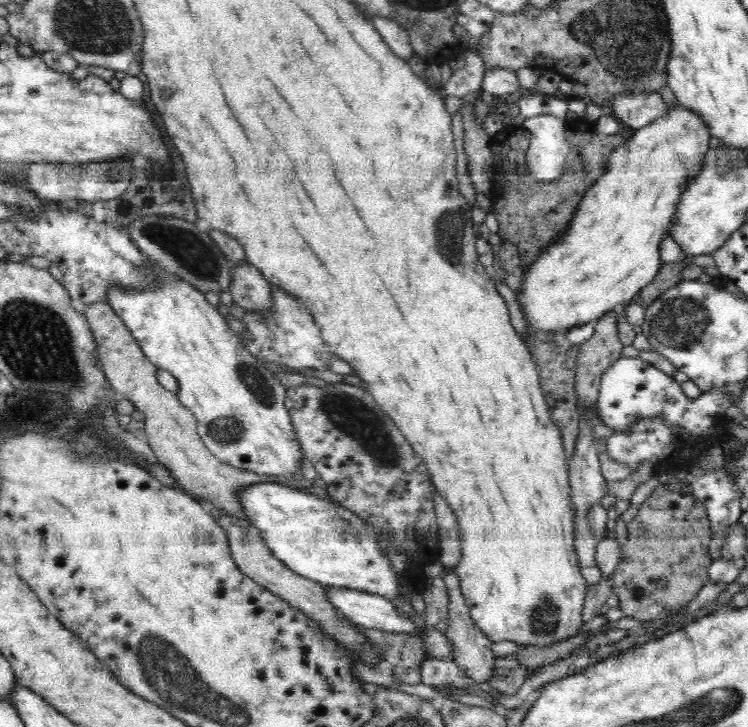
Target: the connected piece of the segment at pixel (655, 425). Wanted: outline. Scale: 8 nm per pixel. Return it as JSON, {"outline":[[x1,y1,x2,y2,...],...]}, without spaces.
{"outline":[[652,418,652,420,640,420,636,427,628,435,612,435,607,439,606,453,612,455,612,459,626,463,632,473,636,471,641,462,653,462,668,456,670,452,678,450,675,443,674,435,666,428,664,422,659,418]]}

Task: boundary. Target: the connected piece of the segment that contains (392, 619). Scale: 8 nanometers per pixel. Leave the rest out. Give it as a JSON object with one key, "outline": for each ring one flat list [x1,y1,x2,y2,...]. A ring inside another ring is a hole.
{"outline":[[328,586,326,591,335,607,340,612,344,612,344,616,348,616,350,620,355,620,361,627,388,630,393,633,414,634,416,632,416,624,402,618,396,612,394,602,390,603,383,596]]}

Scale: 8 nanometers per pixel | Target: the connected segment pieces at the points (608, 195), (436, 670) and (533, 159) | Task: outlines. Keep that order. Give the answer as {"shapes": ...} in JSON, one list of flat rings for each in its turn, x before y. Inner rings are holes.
{"shapes":[[[680,104,675,107,666,105,665,113,662,116,652,121,652,124,636,129,634,134,625,140,624,145,616,147,611,152,607,160,605,172,601,174,600,180,597,180,596,184,589,187,583,199,579,202,578,210,574,214,574,218,572,218,572,224,570,224,570,230,562,235,556,244,552,244,546,252,542,252,540,258,536,260,536,264,530,266,522,275,521,290,516,294,516,297,518,297,518,302,520,302,522,307,522,313,527,314,533,328,542,329,548,333,560,332,565,334,569,329,577,325,593,322,595,319,611,313,615,307,627,304,636,294,643,291,643,288,651,280,655,279,663,264,659,255,661,238,669,235,669,228,674,222,680,195,684,192,692,178,703,170,703,158,708,150,708,140,710,140,710,125,706,123,706,119,700,113,696,113,692,109]],[[425,657,420,666,422,683,436,689,445,689,443,684,450,684,450,690,472,688,476,681,468,678,453,660,440,660]],[[540,114,523,120,522,125,531,134,527,151,528,170,537,181,558,180,564,172,570,145,567,143,566,119,558,118,551,114]]]}

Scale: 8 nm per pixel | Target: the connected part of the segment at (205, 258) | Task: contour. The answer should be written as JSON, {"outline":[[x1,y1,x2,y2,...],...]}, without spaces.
{"outline":[[150,215,132,221,125,228,135,245,145,250,145,254,159,268,178,275,203,294,214,291,220,295,228,291,232,280,232,262,222,254,209,233,200,231,194,223,168,215]]}

